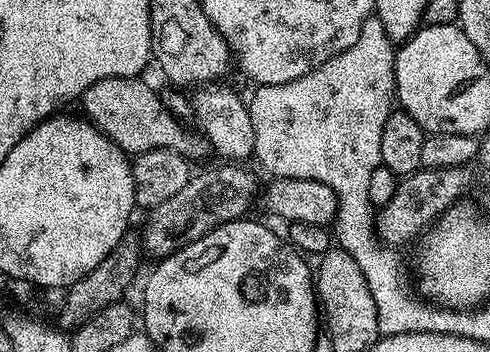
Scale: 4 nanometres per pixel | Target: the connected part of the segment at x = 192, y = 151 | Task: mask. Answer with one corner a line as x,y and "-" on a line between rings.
131,76
118,78
102,78
102,82
94,82
85,90
78,101
84,107
83,115
102,134
106,134
126,154
149,152
155,148
169,148
189,158
195,158
206,152
206,144
199,135
191,136
176,121
169,105
161,100
159,94
150,90
143,79

